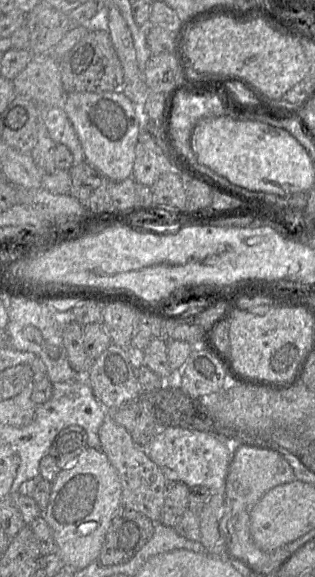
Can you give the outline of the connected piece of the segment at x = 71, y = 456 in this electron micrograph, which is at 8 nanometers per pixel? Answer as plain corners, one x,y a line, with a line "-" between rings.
80,426
62,429
53,439
49,455
62,470
76,461
79,454
88,447
87,434

